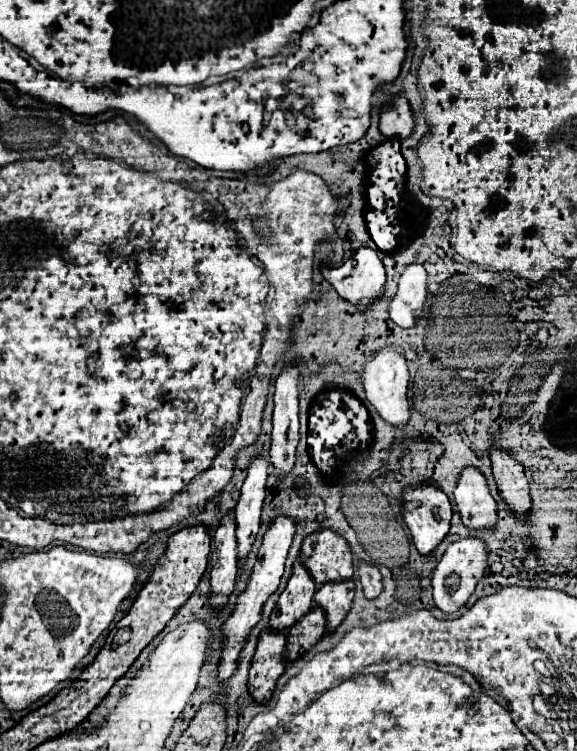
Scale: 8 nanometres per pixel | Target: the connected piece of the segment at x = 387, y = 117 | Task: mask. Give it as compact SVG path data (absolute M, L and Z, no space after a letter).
M396 98L394 104L380 114L380 132L384 138L404 140L414 130L414 116L406 98Z

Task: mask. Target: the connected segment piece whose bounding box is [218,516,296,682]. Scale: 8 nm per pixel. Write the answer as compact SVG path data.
M278 516L266 536L264 536L264 542L262 542L262 548L258 552L258 562L254 566L254 572L250 574L250 580L248 580L248 586L246 590L238 596L234 608L232 608L232 614L230 618L224 622L222 626L222 638L224 638L224 644L222 644L222 656L220 656L220 666L218 666L218 678L224 682L228 680L236 668L238 668L238 662L240 662L240 652L242 652L242 646L246 644L246 640L250 638L250 632L252 628L260 622L262 618L262 606L264 602L270 598L270 594L276 592L278 584L280 584L280 578L284 574L284 562L286 562L286 556L288 556L288 548L292 544L292 538L294 538L294 520L290 518L284 518L284 516Z

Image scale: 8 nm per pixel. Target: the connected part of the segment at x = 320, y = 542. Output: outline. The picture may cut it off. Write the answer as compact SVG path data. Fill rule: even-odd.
M320 530L304 540L300 562L306 566L316 584L342 582L354 576L348 542L330 530Z

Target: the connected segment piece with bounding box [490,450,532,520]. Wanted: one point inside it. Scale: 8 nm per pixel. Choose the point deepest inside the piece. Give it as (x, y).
(512, 485)

